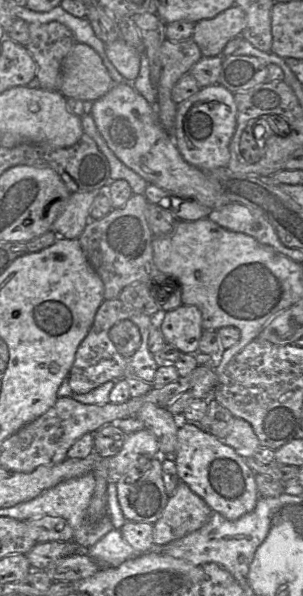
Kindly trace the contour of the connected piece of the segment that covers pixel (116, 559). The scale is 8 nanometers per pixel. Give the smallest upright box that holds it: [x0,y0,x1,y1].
[75,529,141,568]

